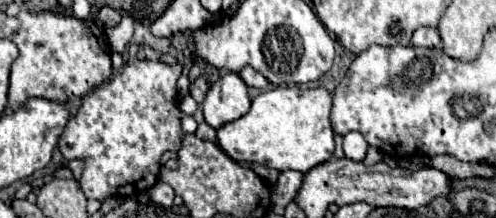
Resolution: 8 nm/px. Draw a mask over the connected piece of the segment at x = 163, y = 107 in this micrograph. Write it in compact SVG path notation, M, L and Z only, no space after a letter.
M144 59L144 61L134 61L134 63L128 63L128 65L126 65L118 75L114 75L108 83L98 85L88 97L82 99L82 103L80 103L80 107L78 107L78 113L66 123L66 127L64 127L64 131L62 131L60 141L58 141L58 147L60 147L62 155L64 155L64 159L68 159L68 161L72 161L72 159L84 159L86 167L84 167L84 173L82 173L82 179L80 179L80 187L82 187L82 191L84 191L84 195L86 195L88 199L100 199L100 201L102 201L104 197L110 197L110 195L126 197L126 195L132 195L132 191L150 189L150 187L158 181L160 157L162 157L162 153L166 153L166 151L178 151L178 147L182 145L182 137L184 137L184 131L182 131L182 127L180 127L180 117L182 117L182 113L180 113L178 107L176 107L176 93L178 93L176 81L178 81L180 75L182 75L182 65L180 65L180 63L176 63L176 65L172 67L172 65L154 63L154 61L148 61L148 59Z

